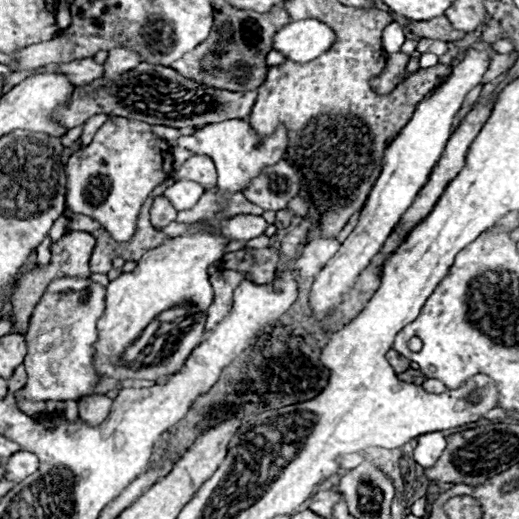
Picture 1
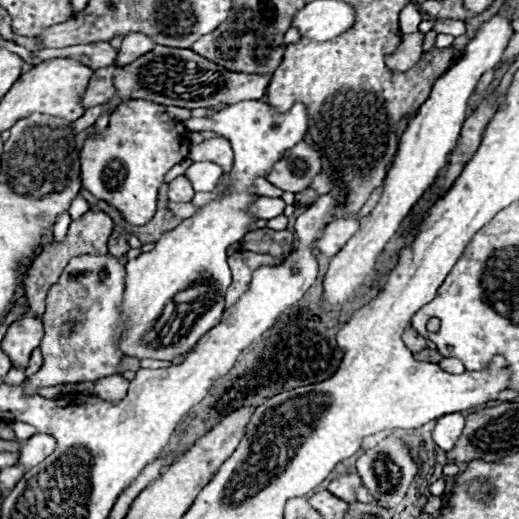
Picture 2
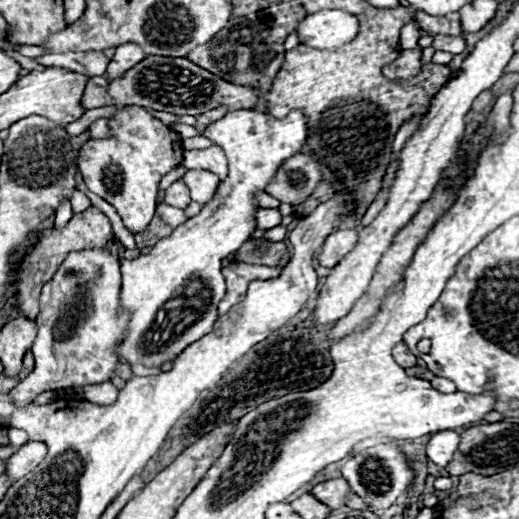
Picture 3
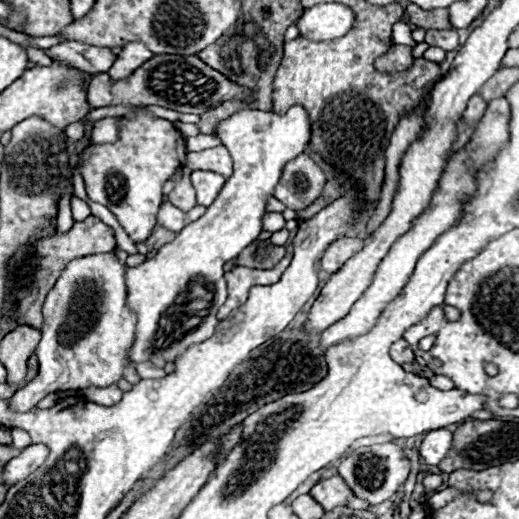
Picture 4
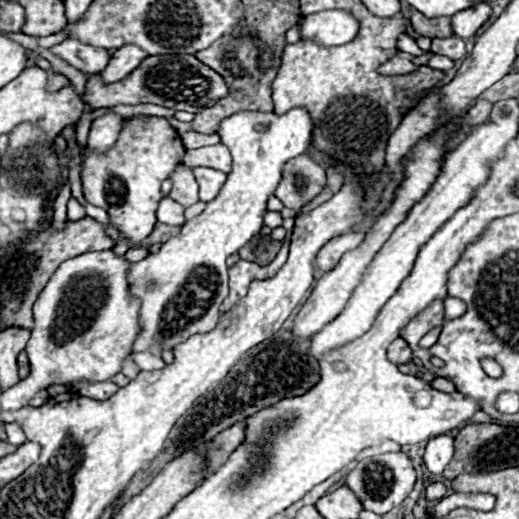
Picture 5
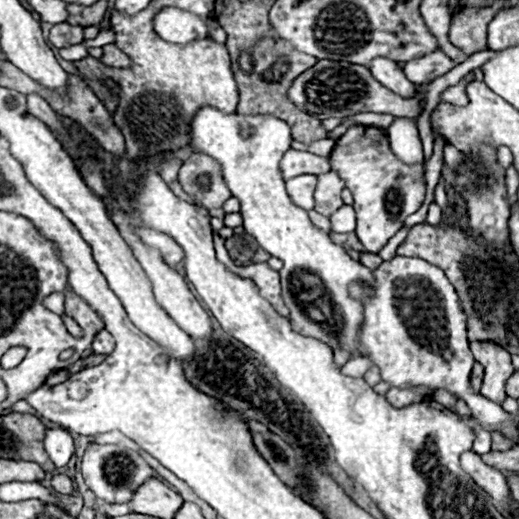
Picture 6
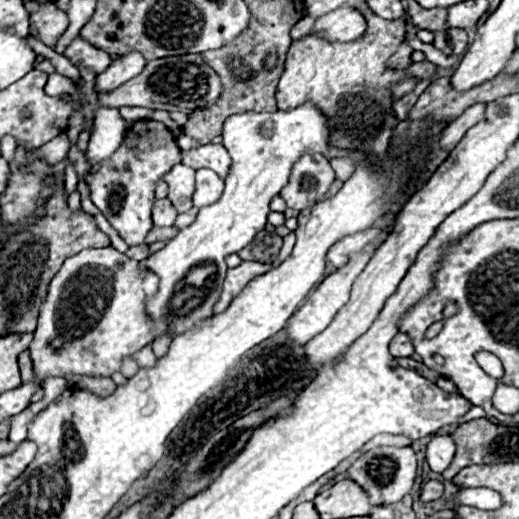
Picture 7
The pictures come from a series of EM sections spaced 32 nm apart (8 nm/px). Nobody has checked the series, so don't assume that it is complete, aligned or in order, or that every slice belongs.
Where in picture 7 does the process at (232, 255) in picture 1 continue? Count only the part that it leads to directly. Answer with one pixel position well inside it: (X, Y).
(266, 247)

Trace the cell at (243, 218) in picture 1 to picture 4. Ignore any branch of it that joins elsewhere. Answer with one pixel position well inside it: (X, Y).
(273, 223)

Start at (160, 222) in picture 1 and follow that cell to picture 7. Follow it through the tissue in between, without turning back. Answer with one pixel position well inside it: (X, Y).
(181, 178)

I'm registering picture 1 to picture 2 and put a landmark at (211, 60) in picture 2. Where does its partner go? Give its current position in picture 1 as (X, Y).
(195, 78)

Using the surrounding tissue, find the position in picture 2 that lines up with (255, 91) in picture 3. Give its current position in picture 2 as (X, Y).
(259, 81)

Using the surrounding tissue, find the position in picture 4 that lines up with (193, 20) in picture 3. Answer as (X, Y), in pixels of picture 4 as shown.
(202, 18)

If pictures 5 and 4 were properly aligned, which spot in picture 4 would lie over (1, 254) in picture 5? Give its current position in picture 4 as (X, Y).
(9, 252)

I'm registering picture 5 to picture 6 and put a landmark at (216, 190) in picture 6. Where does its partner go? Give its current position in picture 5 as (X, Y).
(290, 190)

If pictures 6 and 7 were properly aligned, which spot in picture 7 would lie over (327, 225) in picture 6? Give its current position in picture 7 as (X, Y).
(181, 220)

